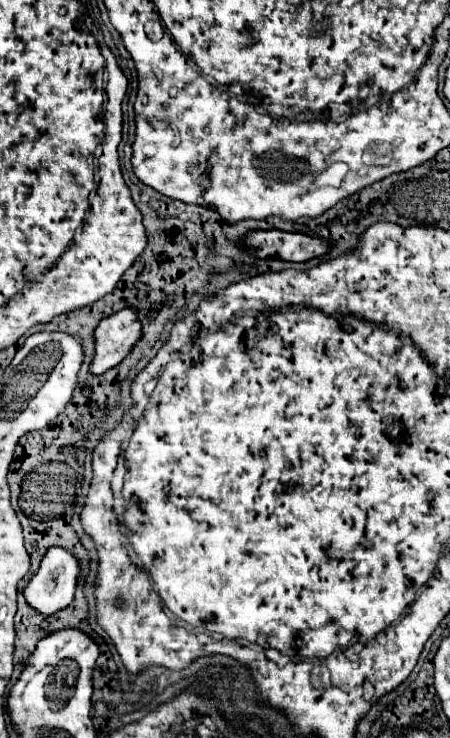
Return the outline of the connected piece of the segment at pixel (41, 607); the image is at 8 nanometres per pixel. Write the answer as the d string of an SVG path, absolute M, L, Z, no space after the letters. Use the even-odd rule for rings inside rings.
M50 548L40 562L38 572L24 586L24 598L30 608L42 616L64 610L76 592L78 560L64 548Z

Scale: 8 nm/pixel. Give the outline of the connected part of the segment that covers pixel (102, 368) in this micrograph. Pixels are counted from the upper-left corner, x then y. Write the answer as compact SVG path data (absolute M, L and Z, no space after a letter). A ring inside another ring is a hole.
M124 308L104 320L94 330L94 358L90 362L92 374L104 374L108 368L120 364L120 360L132 350L142 336L142 326L134 308Z

